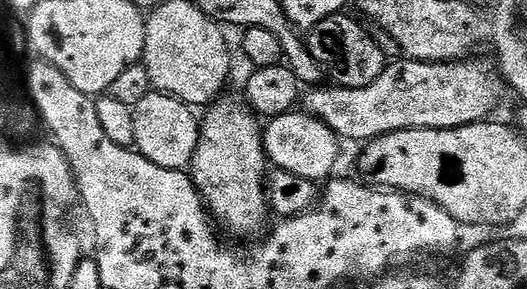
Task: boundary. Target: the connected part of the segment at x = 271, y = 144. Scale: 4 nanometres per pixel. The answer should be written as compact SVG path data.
M293 109L287 115L267 120L263 132L264 152L268 154L268 162L275 170L294 173L313 181L327 180L333 174L331 171L335 169L336 158L340 155L341 140L313 115Z

